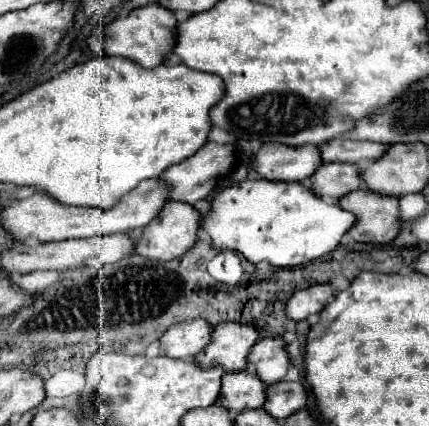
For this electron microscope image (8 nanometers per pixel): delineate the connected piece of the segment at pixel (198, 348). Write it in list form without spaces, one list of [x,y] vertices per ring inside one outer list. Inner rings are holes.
[[[195,318],[183,324],[173,324],[161,338],[161,350],[171,358],[193,358],[203,352],[211,342],[211,324]]]

